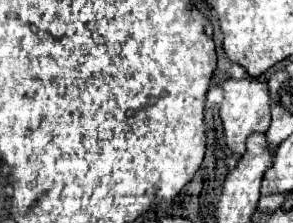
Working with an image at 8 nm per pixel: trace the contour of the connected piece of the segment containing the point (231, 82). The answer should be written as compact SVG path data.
M228 79L222 85L224 89L224 101L220 105L220 119L224 125L224 137L226 137L226 147L232 153L242 155L244 153L244 143L252 133L266 133L270 127L270 99L268 99L268 87L266 83L258 79Z

